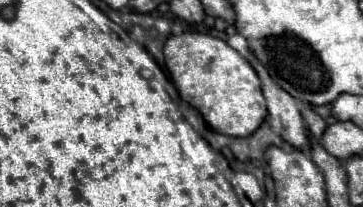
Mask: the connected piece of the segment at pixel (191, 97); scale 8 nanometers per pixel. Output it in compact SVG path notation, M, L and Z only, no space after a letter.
M185 32L181 36L169 36L163 48L165 54L165 66L169 70L169 76L175 84L179 96L191 104L193 108L199 110L203 120L219 134L227 136L251 136L261 122L267 116L267 106L265 98L261 94L261 82L253 66L239 54L235 52L227 42L221 38L215 38L211 34L201 34L201 32Z

